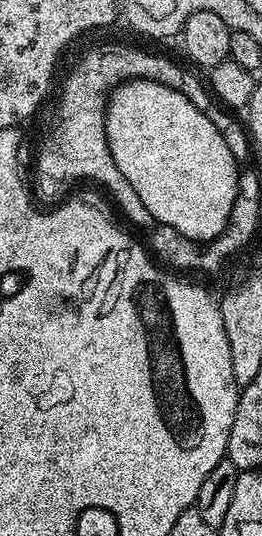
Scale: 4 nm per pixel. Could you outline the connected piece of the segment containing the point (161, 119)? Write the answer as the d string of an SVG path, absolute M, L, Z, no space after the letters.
M158 79L126 80L110 92L107 101L107 114L103 116L103 128L109 141L109 153L113 153L113 161L117 161L117 169L121 169L121 177L125 177L125 181L129 181L129 185L133 185L133 189L137 189L137 197L141 197L148 216L152 220L155 218L156 224L171 226L178 233L183 233L185 237L194 239L200 245L209 244L211 240L225 231L230 219L230 210L233 209L234 199L237 197L241 167L233 157L233 153L229 153L226 134L219 131L217 125L213 125L213 121L209 121L206 113L197 109L197 105L193 105L193 101L189 101L189 97L183 96L175 88L166 87Z

